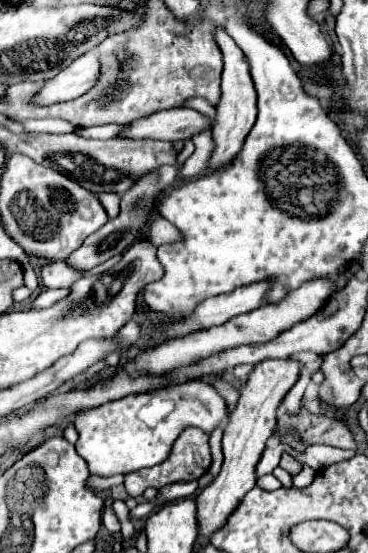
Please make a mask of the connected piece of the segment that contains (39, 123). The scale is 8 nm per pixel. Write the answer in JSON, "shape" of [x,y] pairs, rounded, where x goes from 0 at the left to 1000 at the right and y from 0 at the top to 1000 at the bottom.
{"shape":[[[57,217],[68,239],[198,239],[204,231],[177,217]]]}

